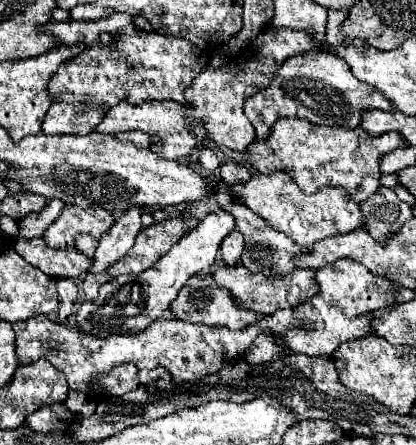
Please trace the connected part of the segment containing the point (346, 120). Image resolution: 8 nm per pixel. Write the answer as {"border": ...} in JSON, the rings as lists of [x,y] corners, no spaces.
{"border":[[[311,51],[311,55],[297,55],[295,59],[289,59],[287,63],[283,63],[283,67],[279,69],[279,75],[273,81],[273,87],[267,87],[263,91],[259,91],[259,95],[253,95],[251,99],[247,99],[245,103],[245,115],[249,117],[249,121],[255,127],[257,139],[255,141],[265,141],[271,135],[271,129],[275,125],[277,119],[281,117],[297,117],[297,119],[307,119],[309,123],[315,125],[337,125],[337,127],[349,127],[349,129],[357,129],[361,125],[363,113],[369,109],[395,109],[395,105],[375,87],[371,87],[369,83],[359,81],[353,73],[351,67],[335,55],[315,55],[315,51]]]}

